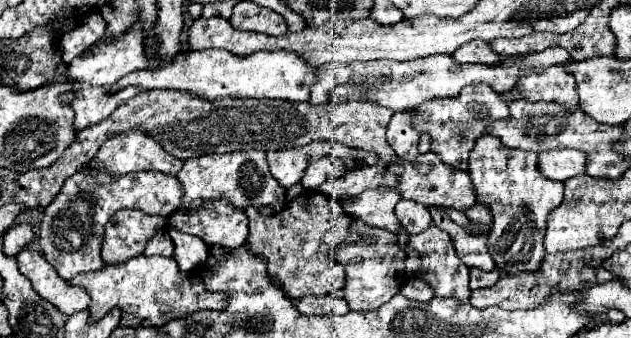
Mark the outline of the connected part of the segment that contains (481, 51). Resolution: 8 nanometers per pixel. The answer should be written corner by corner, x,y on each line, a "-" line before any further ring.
480,39
462,45
450,57
456,63
486,63
486,65
494,65
498,61
498,55
490,49
490,45
486,41
480,41

